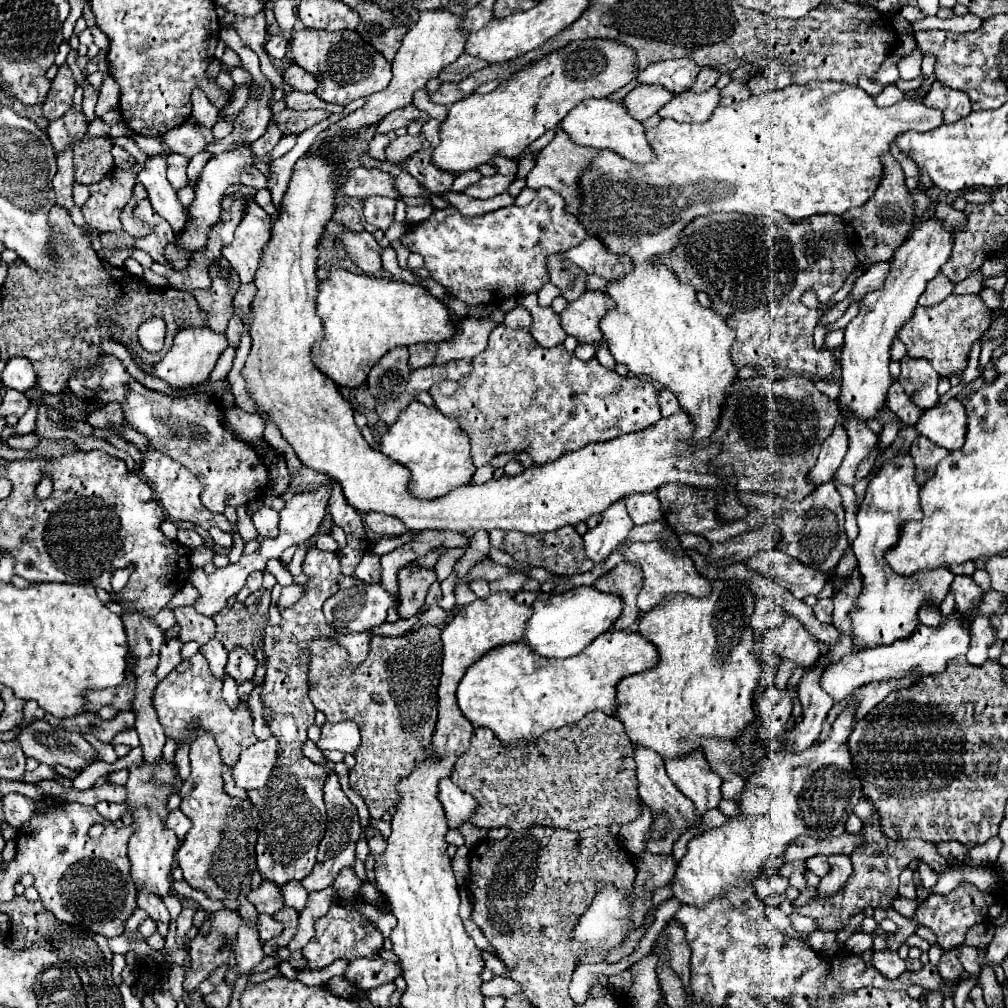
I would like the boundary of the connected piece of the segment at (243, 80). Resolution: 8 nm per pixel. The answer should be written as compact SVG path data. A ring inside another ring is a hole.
M221 63L221 68L228 70L230 76L232 76L232 80L234 80L234 84L236 86L242 86L242 84L248 84L248 80L252 78L246 70L242 70L242 68L228 68Z

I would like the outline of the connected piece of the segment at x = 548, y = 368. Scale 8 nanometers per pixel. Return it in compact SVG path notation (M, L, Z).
M502 324L490 334L488 348L472 360L472 374L458 382L438 382L430 388L434 406L458 424L470 436L472 460L480 468L502 452L526 452L534 464L546 464L570 450L580 450L590 442L606 442L616 436L644 430L660 420L658 394L644 376L620 376L604 368L596 358L582 362L562 344L542 348L530 334L530 328L504 328Z

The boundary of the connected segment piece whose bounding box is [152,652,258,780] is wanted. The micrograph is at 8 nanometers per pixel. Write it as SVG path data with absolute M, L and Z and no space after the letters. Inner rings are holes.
M198 652L192 658L184 660L176 670L172 670L154 690L154 708L158 712L158 720L166 732L168 738L180 740L180 748L176 752L176 766L180 772L180 778L186 780L186 776L190 774L190 762L188 762L188 750L190 750L190 742L200 736L202 732L212 732L216 736L218 748L220 748L220 756L228 766L234 766L238 762L240 752L244 752L248 746L252 746L258 738L252 732L252 718L244 706L244 702L240 704L238 710L230 710L226 706L226 702L222 700L222 682L216 680L208 668L206 658ZM198 720L200 728L190 734L188 732L188 724Z

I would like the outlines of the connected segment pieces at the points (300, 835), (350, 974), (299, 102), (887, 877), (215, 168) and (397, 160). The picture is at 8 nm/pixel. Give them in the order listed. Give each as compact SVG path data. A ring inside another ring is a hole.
M310 548L306 560L302 562L302 572L308 576L308 580L304 582L304 594L290 608L280 610L280 624L268 624L262 638L266 676L260 690L260 700L264 704L264 720L268 722L272 736L276 736L280 744L280 758L276 760L276 770L272 770L268 784L262 790L248 792L248 798L252 800L262 818L256 826L258 870L262 878L268 878L280 886L290 880L302 880L310 874L316 864L318 844L326 830L322 788L330 776L330 770L322 764L314 764L300 752L304 742L308 740L306 730L314 724L316 714L316 708L308 698L308 646L316 636L336 638L344 648L348 648L350 662L360 664L366 660L370 640L374 636L374 632L364 632L338 638L322 614L322 604L338 592L340 560L336 554Z
M378 956L374 960L366 960L366 958L352 960L348 970L344 972L344 978L356 984L360 990L372 990L386 982L394 982L394 978L400 974L402 968L398 962L384 962Z
M290 92L286 94L286 106L292 110L312 110L312 108L322 108L322 110L330 110L330 112L344 112L344 106L340 104L328 104L324 100L320 100L314 92L306 94L306 92Z
M874 810L874 814L868 820L864 820L864 828L862 828L860 834L864 836L864 844L858 846L850 856L852 862L854 862L854 872L848 878L848 884L844 884L844 888L840 888L834 896L812 898L804 906L794 906L794 912L814 918L820 930L822 928L824 930L844 928L852 916L864 910L864 906L872 906L873 909L890 908L892 900L898 896L898 876L902 874L904 868L908 868L908 864L912 860L923 859L938 874L942 874L948 868L946 858L942 858L938 854L938 850L932 842L924 842L924 840L918 840L918 838L896 842L896 840L890 840L888 836L884 836L882 830L880 830L878 810Z
M243 143L236 150L230 150L230 152L224 152L224 154L218 154L214 158L210 158L208 164L202 168L200 180L196 184L196 198L188 206L188 212L192 214L192 222L190 222L188 230L182 234L182 238L178 238L174 244L170 244L166 248L166 256L174 264L176 270L188 268L188 264L192 262L192 254L206 244L206 238L208 238L208 232L210 232L212 224L218 222L218 218L220 218L220 198L222 198L222 194L226 192L228 186L232 186L236 182L242 182L244 186L250 186L254 190L268 188L268 178L262 172L258 172L254 166L250 166L252 156L255 155L251 145Z
M406 134L388 144L386 160L396 166L404 166L404 160L408 160L408 156L412 156L418 150L426 150L426 148L430 148L430 142L422 134L418 134L418 136Z

